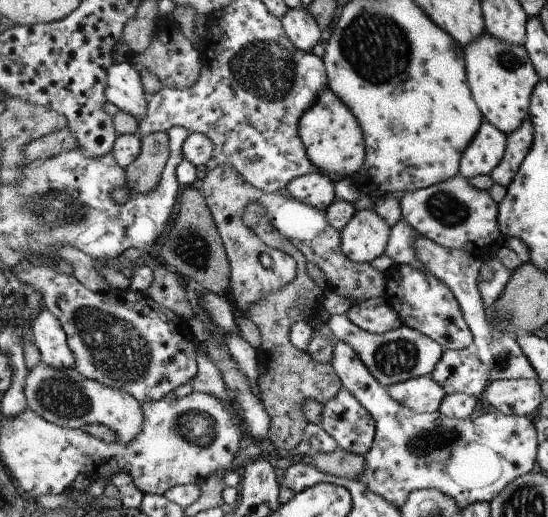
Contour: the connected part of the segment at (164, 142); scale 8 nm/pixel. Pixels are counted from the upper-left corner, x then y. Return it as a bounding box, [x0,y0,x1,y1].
[125,132,170,197]

